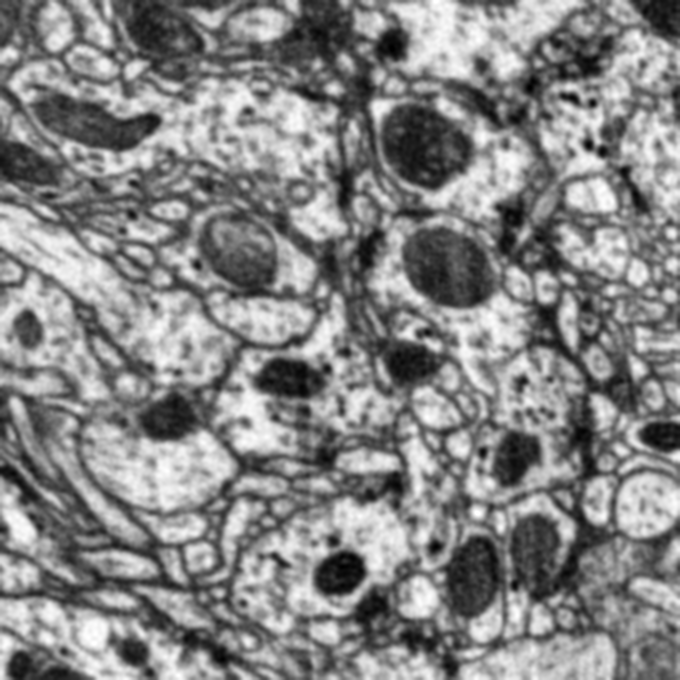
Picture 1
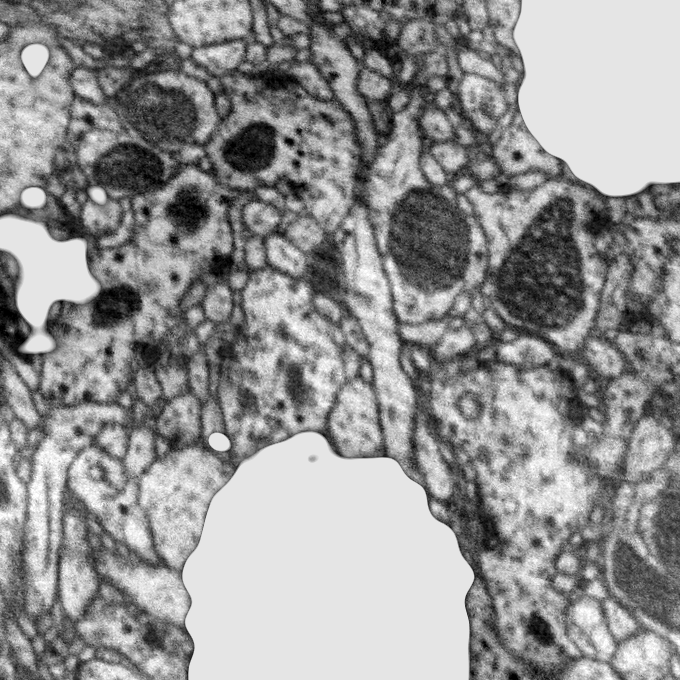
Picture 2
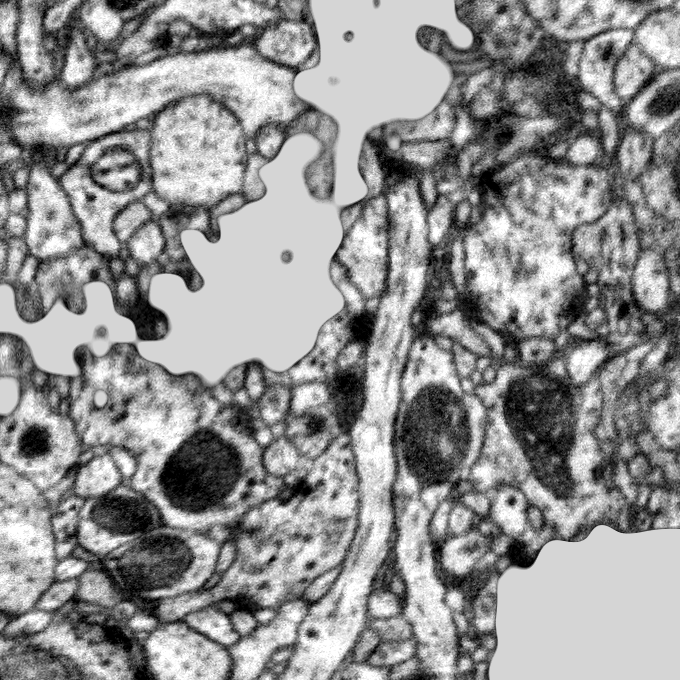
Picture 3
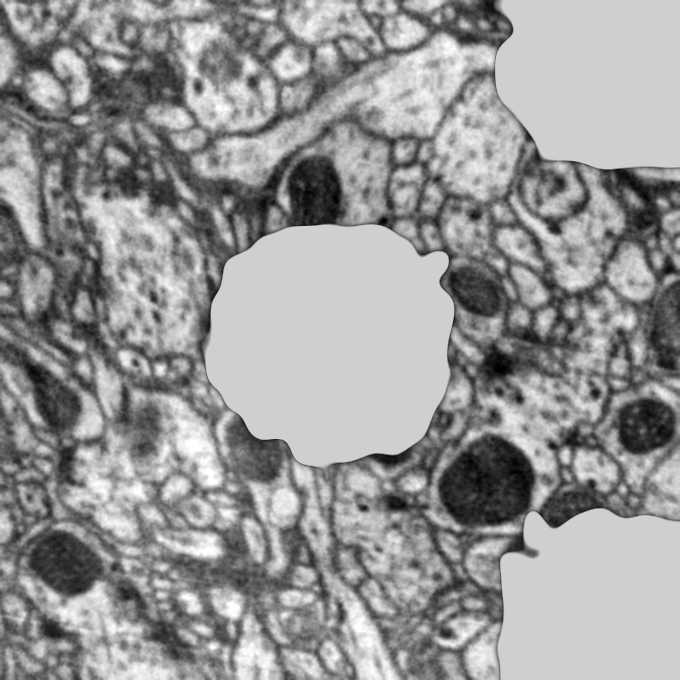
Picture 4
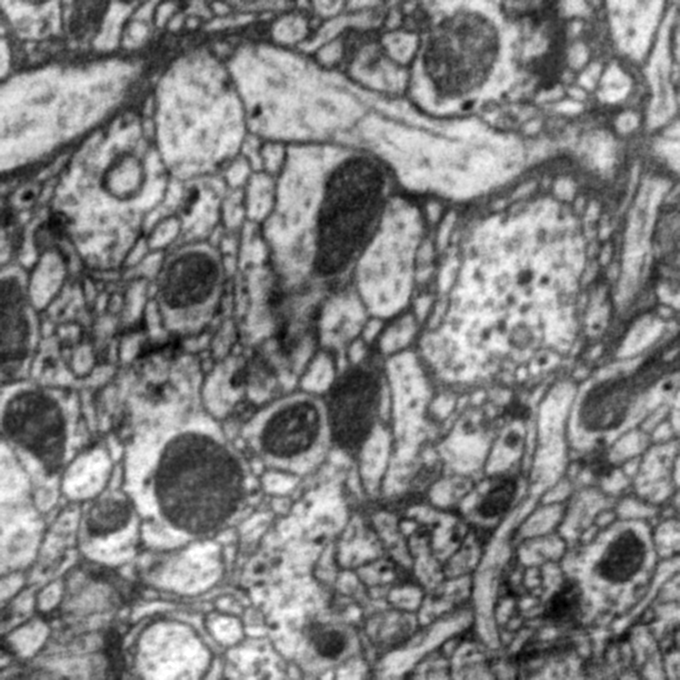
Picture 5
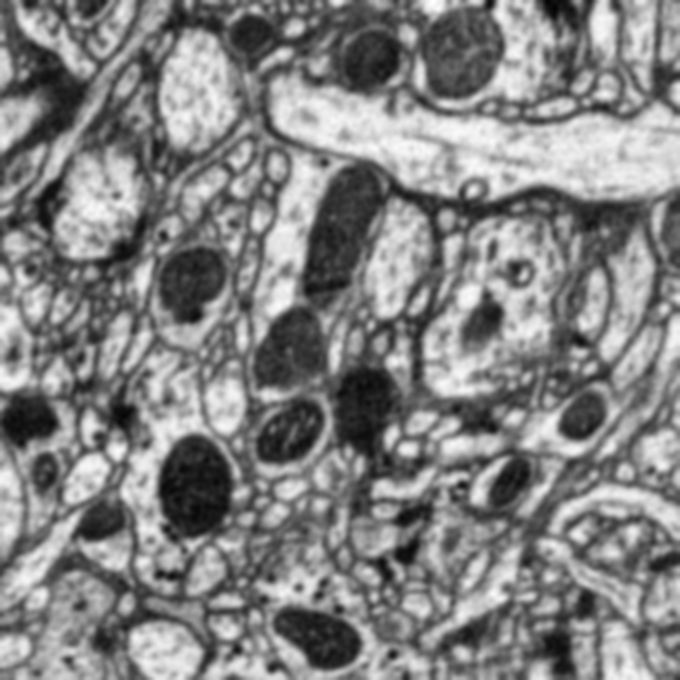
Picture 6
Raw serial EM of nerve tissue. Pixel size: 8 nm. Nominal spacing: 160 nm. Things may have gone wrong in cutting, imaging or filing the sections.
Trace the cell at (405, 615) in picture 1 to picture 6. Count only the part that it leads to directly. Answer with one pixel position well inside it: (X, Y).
(89, 478)

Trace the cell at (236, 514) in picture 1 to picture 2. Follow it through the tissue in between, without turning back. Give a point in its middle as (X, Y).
(67, 429)

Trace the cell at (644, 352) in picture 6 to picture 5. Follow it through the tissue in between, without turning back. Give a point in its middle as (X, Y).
(644, 331)

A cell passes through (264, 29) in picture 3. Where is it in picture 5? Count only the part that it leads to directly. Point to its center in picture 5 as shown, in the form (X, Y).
(290, 29)

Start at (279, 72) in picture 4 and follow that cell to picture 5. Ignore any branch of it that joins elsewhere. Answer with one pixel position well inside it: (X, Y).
(401, 45)

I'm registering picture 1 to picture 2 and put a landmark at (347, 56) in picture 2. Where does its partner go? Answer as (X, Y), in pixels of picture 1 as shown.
(623, 378)

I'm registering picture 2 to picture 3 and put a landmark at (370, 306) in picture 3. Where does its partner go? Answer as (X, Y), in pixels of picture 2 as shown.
(361, 367)

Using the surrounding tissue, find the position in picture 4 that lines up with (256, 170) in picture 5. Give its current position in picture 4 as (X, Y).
(412, 173)

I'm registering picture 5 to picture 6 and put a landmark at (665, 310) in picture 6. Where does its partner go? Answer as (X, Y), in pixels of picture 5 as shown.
(665, 310)

